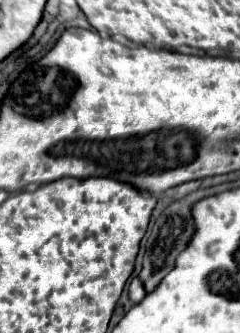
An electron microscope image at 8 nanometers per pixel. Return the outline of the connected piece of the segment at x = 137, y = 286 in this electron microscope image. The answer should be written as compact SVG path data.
M134 279L134 281L130 283L130 291L128 291L130 301L132 301L132 303L140 303L140 301L144 299L144 295L146 295L146 291L144 291L142 283L140 283L138 279Z

